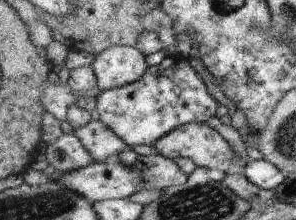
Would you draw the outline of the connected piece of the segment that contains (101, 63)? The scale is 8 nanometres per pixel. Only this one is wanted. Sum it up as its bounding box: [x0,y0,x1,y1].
[92,45,150,91]

